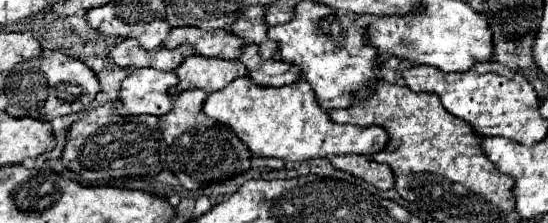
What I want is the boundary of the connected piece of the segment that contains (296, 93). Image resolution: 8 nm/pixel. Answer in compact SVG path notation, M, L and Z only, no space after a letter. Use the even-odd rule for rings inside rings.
M238 77L224 89L214 91L204 101L204 113L222 125L228 125L236 137L252 149L256 157L280 157L290 161L306 161L314 157L332 155L372 155L386 145L386 131L358 125L332 123L326 111L316 103L312 87L298 79L282 87L258 87L248 77Z

